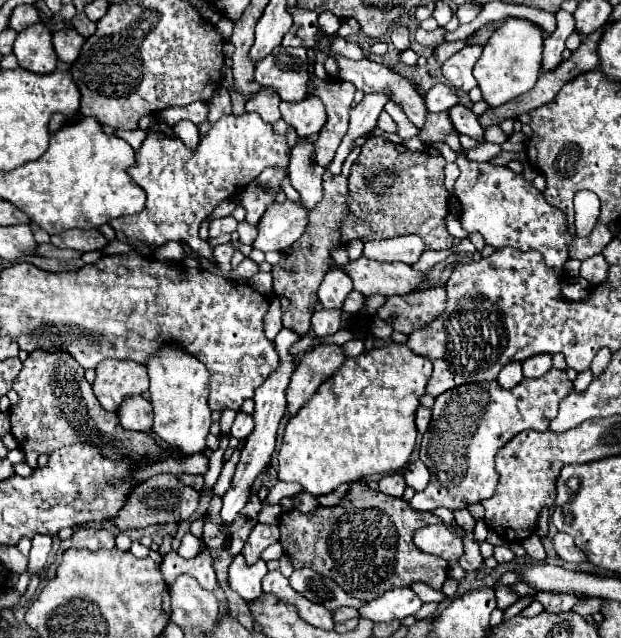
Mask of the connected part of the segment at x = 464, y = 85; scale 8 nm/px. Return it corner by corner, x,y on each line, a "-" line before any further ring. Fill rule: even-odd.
470,44
466,48
462,48
460,52
456,52
452,58
448,58
442,64
442,74
444,78
458,90
470,92
476,86
476,78
472,76
472,68
476,64
476,60
482,54
482,46
478,44

